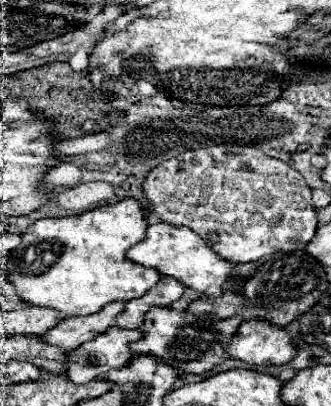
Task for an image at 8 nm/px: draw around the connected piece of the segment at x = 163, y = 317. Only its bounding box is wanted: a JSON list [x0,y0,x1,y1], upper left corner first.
[130,307,244,373]

